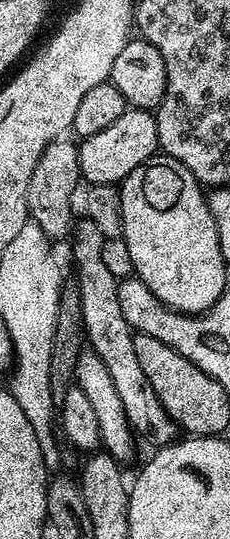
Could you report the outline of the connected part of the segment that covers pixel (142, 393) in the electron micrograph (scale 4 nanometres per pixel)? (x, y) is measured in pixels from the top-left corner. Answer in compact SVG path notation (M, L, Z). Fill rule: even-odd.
M85 217L81 222L76 222L74 239L77 243L73 247L77 271L75 277L80 283L83 331L86 342L91 342L88 343L90 350L94 351L97 357L101 357L105 369L109 369L113 389L117 389L117 397L121 397L121 405L125 409L125 417L132 432L138 438L140 435L145 442L152 443L152 448L155 449L176 442L181 428L173 421L173 417L169 417L169 413L165 413L161 401L157 401L157 393L153 393L153 385L149 385L145 369L141 369L141 361L137 361L136 334L125 321L121 310L118 280L106 268L106 240L103 234L91 219Z

